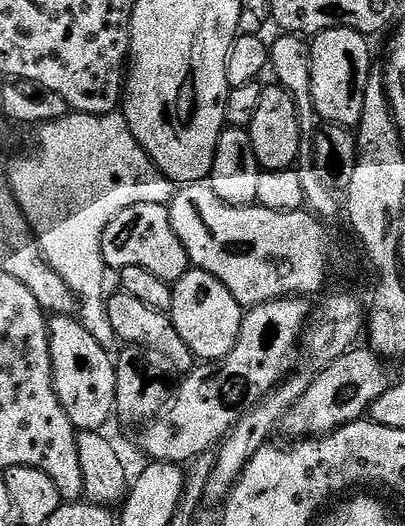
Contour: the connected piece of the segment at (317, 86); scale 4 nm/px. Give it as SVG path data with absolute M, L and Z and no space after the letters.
M336 26L312 35L309 47L311 100L316 117L334 126L356 128L363 116L363 96L369 83L369 42L357 30Z

